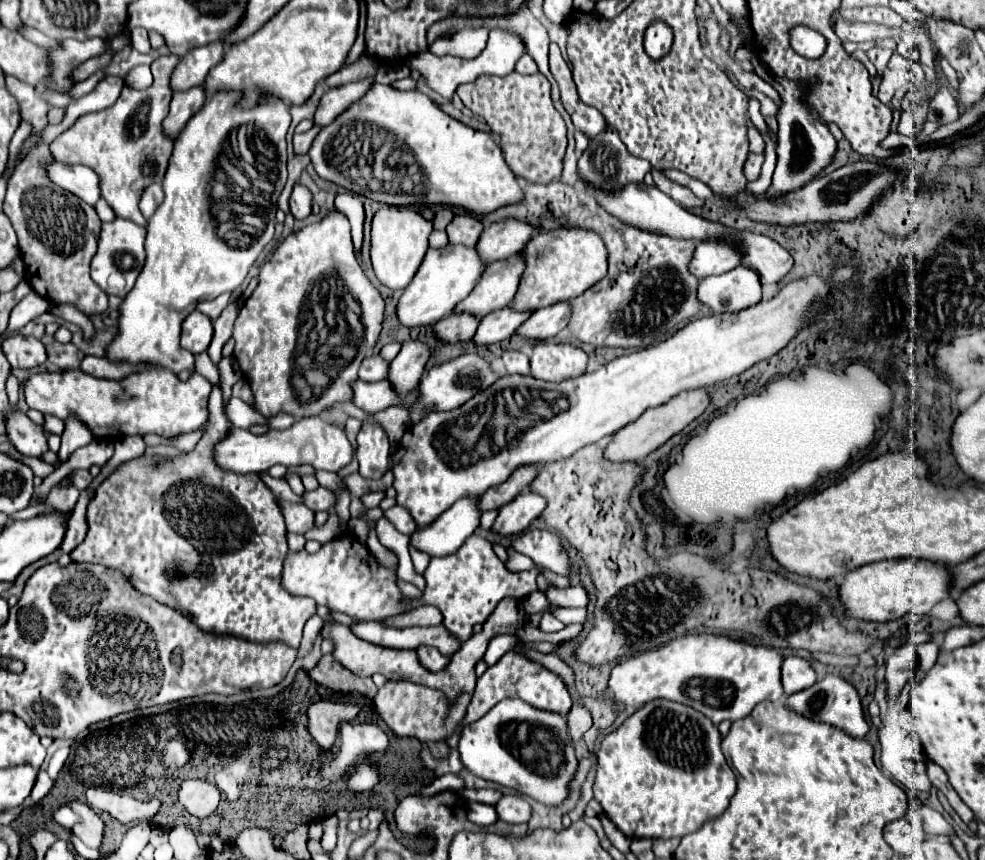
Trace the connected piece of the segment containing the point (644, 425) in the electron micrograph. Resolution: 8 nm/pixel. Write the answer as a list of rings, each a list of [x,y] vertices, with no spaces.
[[[697,388],[697,390],[681,392],[681,394],[673,396],[669,402],[643,412],[641,418],[637,418],[635,422],[627,424],[625,428],[621,428],[619,432],[613,434],[613,440],[605,448],[607,460],[643,460],[647,454],[651,454],[661,444],[665,444],[671,436],[679,434],[693,420],[697,420],[707,410],[709,404],[711,404],[709,392],[705,388]]]

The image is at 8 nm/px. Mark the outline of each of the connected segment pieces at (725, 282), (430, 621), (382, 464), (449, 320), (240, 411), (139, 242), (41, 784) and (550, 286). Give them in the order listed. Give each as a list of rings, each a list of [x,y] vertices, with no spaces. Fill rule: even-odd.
[[[739,266],[725,274],[703,278],[697,296],[715,314],[739,312],[739,308],[749,308],[761,300],[761,282],[757,272]]]
[[[423,605],[411,612],[392,616],[381,621],[386,626],[404,628],[409,626],[436,626],[442,622],[440,610],[432,605]]]
[[[375,420],[363,422],[357,444],[359,474],[363,478],[381,478],[389,468],[389,440],[383,426]]]
[[[453,312],[435,324],[435,332],[437,338],[443,342],[459,342],[473,338],[477,326],[479,326],[477,316],[467,312]]]
[[[229,398],[225,404],[227,416],[235,428],[249,428],[253,424],[267,424],[265,416],[261,416],[257,410],[251,410],[243,400]]]
[[[117,218],[111,224],[103,224],[101,236],[99,236],[99,250],[91,260],[91,278],[101,290],[105,290],[107,294],[115,294],[119,298],[125,298],[129,294],[129,290],[133,288],[133,284],[139,276],[139,270],[143,270],[143,266],[145,266],[145,250],[143,250],[145,234],[147,234],[145,228],[141,228],[129,220],[123,220],[123,218]],[[113,274],[115,276],[121,274],[125,278],[125,284],[111,286],[109,278]]]
[[[41,770],[39,776],[37,776],[37,782],[35,782],[35,786],[33,786],[31,798],[33,798],[35,802],[39,802],[39,800],[43,800],[43,798],[49,794],[51,788],[53,788],[53,780],[49,778],[49,774],[47,774],[45,770]]]
[[[555,228],[539,232],[525,250],[527,268],[511,306],[519,310],[537,310],[555,302],[573,300],[607,274],[607,248],[601,236],[589,228]]]

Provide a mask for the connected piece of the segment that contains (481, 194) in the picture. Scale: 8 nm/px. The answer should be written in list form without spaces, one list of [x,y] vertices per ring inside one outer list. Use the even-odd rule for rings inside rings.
[[[373,86],[363,98],[353,102],[329,126],[325,126],[313,140],[309,156],[315,172],[323,180],[335,182],[337,186],[343,186],[347,190],[355,188],[355,184],[351,184],[351,178],[331,162],[335,158],[333,140],[337,138],[341,128],[353,122],[387,128],[387,132],[395,134],[399,142],[411,148],[411,154],[415,156],[423,172],[423,204],[427,206],[455,206],[475,214],[489,214],[501,206],[523,200],[523,192],[515,182],[515,174],[505,164],[501,148],[487,132],[473,130],[459,120],[447,116],[429,96],[417,90],[401,92],[393,86]]]

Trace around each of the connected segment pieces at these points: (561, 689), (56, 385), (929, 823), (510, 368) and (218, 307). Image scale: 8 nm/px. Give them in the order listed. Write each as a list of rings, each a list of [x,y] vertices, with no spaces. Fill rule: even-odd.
[[[517,652],[505,654],[495,666],[487,668],[487,672],[479,678],[477,688],[475,688],[475,694],[473,694],[473,698],[471,698],[471,702],[469,702],[469,706],[467,706],[465,718],[463,718],[461,724],[455,728],[455,732],[447,738],[447,744],[453,748],[453,750],[451,750],[451,752],[453,752],[451,758],[447,758],[447,762],[437,762],[437,764],[435,764],[435,768],[439,768],[439,770],[435,770],[437,776],[441,776],[441,774],[445,774],[445,772],[459,772],[459,770],[463,768],[461,762],[459,762],[459,752],[457,752],[457,744],[459,744],[459,738],[461,738],[461,730],[463,730],[467,724],[471,724],[471,722],[479,720],[481,716],[485,716],[485,714],[487,714],[497,702],[501,702],[503,698],[519,698],[519,700],[525,700],[527,704],[531,704],[531,706],[535,706],[535,708],[551,710],[551,712],[559,712],[559,714],[567,714],[569,708],[571,708],[571,704],[573,704],[567,686],[563,684],[563,680],[561,680],[557,674],[549,672],[547,668],[543,668],[543,666],[537,664],[537,662],[527,660],[525,656],[521,656],[521,654],[517,654]]]
[[[151,368],[127,376],[123,380],[95,378],[81,370],[65,372],[39,372],[25,380],[25,400],[29,408],[41,414],[53,414],[67,420],[71,414],[83,422],[91,434],[99,440],[115,440],[121,436],[179,436],[197,430],[205,424],[209,410],[207,400],[211,384],[201,374],[191,374],[187,382],[181,382],[177,374],[165,368]]]
[[[923,804],[921,806],[921,816],[923,816],[925,832],[929,832],[929,834],[943,834],[943,836],[951,836],[953,834],[953,828],[945,822],[945,818],[937,810],[933,810],[933,808]]]
[[[519,350],[503,352],[503,362],[505,362],[507,374],[529,374],[529,358]]]
[[[221,294],[221,296],[217,296],[217,298],[211,300],[211,302],[199,302],[199,304],[197,304],[197,310],[203,312],[205,316],[209,316],[211,320],[217,320],[219,314],[221,314],[221,312],[225,310],[225,306],[229,304],[229,298],[231,298],[231,294]]]

